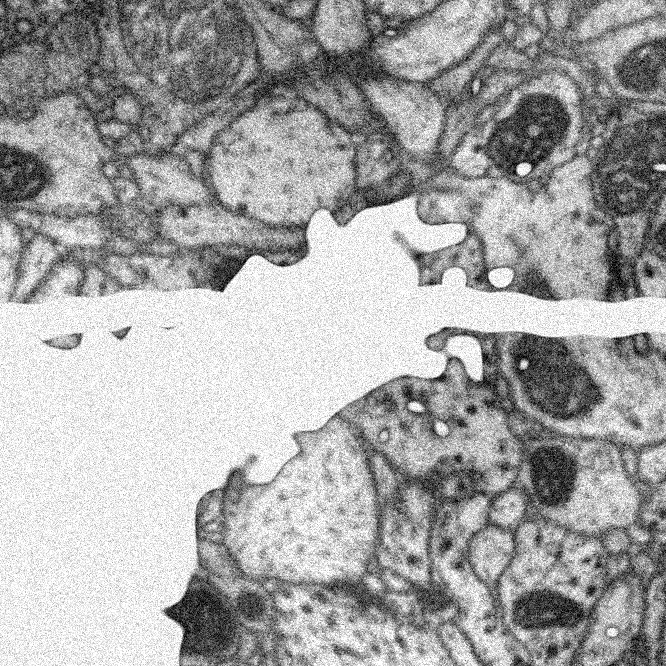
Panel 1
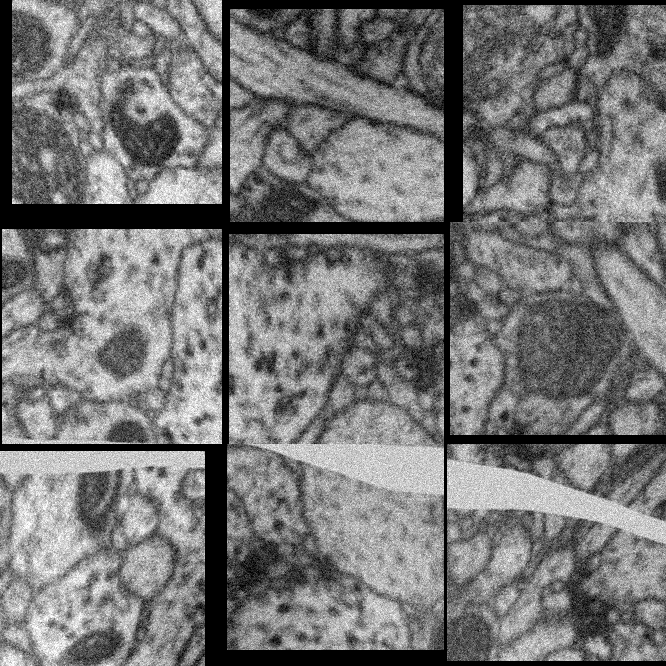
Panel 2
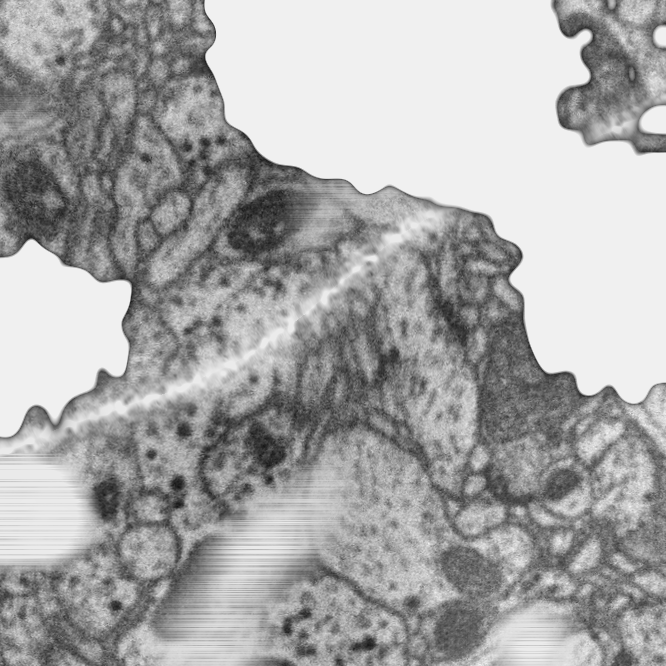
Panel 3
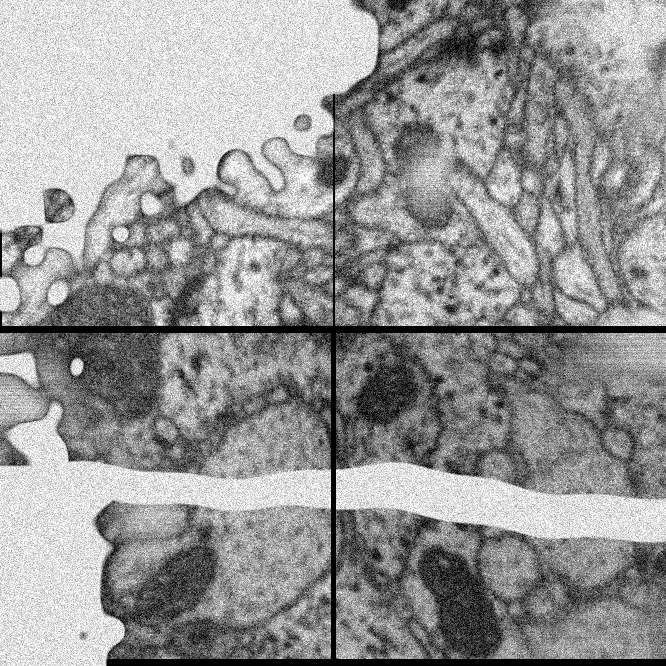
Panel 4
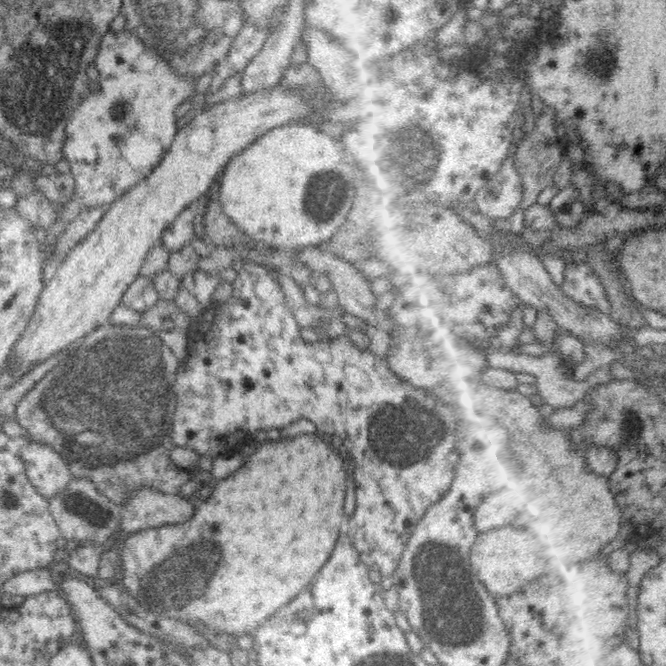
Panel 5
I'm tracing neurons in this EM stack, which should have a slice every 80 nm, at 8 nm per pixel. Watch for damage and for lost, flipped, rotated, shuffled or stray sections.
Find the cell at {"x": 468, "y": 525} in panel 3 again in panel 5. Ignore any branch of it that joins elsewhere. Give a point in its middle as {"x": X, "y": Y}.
{"x": 149, "y": 509}

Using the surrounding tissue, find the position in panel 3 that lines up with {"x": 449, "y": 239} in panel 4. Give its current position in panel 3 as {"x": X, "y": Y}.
{"x": 240, "y": 260}

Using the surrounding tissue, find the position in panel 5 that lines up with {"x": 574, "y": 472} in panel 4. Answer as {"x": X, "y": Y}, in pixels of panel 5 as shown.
{"x": 562, "y": 485}

